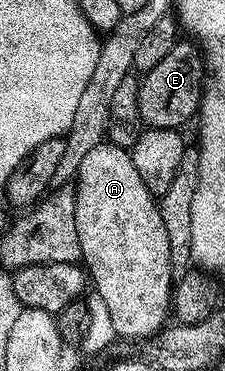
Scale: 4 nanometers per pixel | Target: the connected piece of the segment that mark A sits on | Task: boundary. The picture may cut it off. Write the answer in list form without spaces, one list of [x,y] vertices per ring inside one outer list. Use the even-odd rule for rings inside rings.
[[[110,141],[89,149],[73,180],[73,190],[77,241],[81,241],[81,263],[94,294],[99,295],[109,309],[112,332],[116,336],[125,335],[135,339],[141,335],[154,335],[168,322],[171,311],[173,272],[169,261],[169,239],[165,234],[165,221],[161,221],[156,196],[145,189],[145,181],[141,181],[137,174],[137,165],[133,165],[130,150]]]

